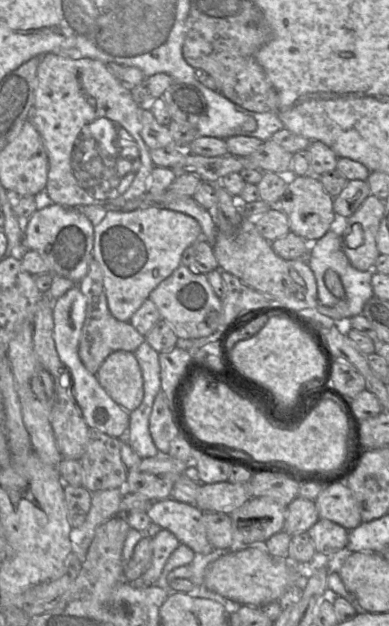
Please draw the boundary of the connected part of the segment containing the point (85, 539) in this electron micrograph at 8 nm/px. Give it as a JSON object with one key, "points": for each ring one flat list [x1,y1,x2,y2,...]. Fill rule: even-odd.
{"points":[[114,488,92,493,92,503,84,524,78,529,77,556,84,562,95,536,96,529,104,521,121,514,121,501,128,493,123,488]]}

